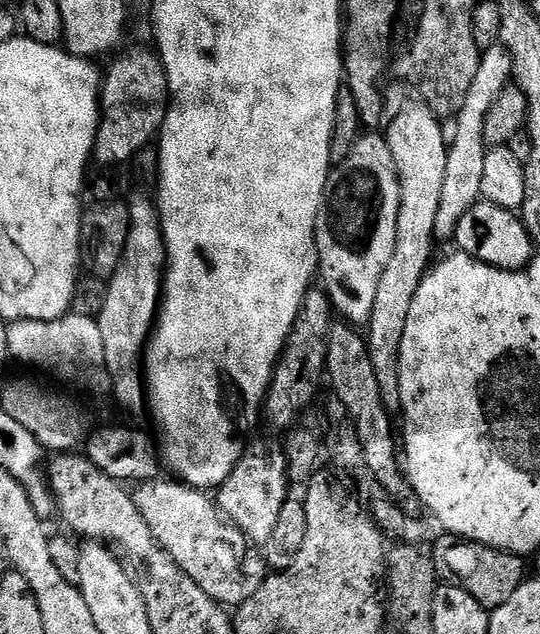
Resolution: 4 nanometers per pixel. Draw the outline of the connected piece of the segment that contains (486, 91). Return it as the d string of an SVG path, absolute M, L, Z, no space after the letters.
M497 45L482 52L476 77L472 77L472 89L468 89L464 105L456 112L459 123L456 141L446 149L448 166L444 169L444 194L440 196L440 210L436 212L435 240L453 240L454 230L460 225L460 219L482 199L480 184L484 178L484 157L488 150L484 123L496 97L500 97L502 90L511 82L513 73L514 61L505 47Z

